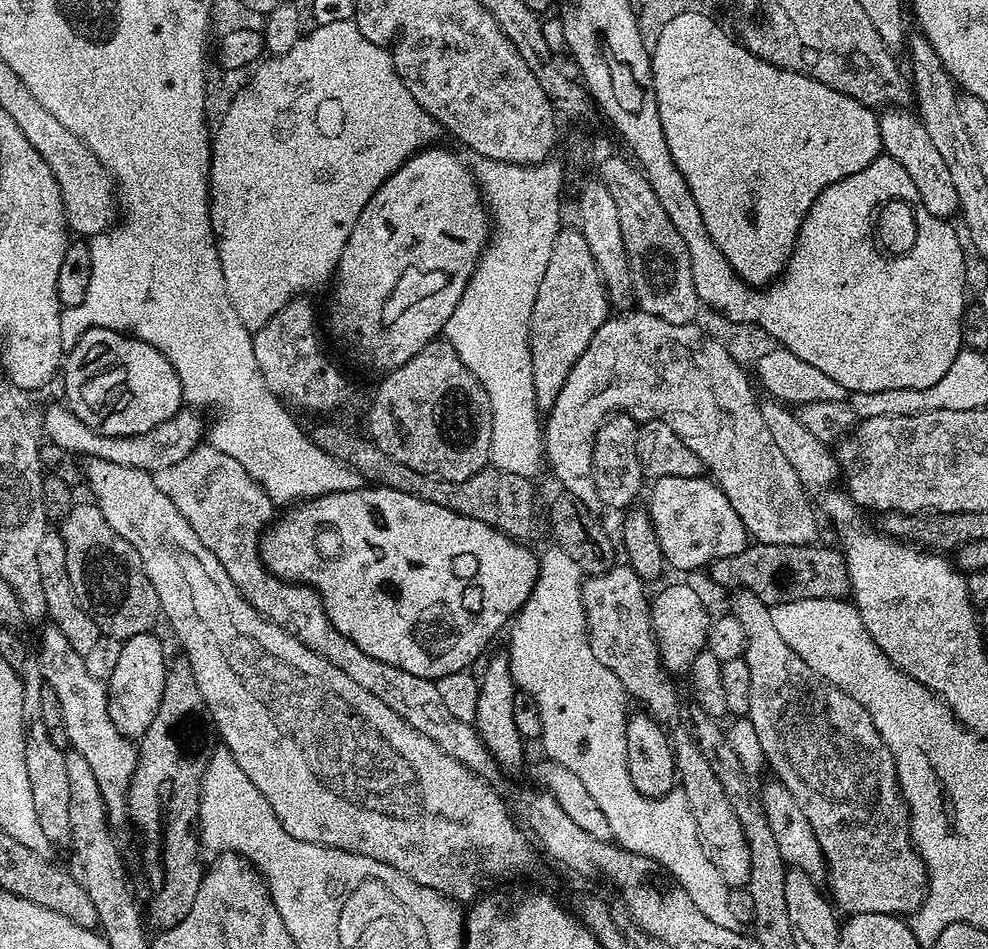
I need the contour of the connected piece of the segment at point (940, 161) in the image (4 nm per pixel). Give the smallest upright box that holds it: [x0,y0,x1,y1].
[878,106,960,217]

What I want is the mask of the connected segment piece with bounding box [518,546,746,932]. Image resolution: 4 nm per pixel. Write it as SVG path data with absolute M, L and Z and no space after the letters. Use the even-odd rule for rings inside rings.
M548 546L544 553L541 551L538 559L540 573L530 598L520 607L518 621L524 664L536 668L534 695L538 714L542 714L543 755L578 774L602 814L606 814L616 844L650 858L663 871L665 868L710 922L726 926L726 930L744 932L746 925L730 914L729 884L703 853L686 794L673 790L655 798L643 796L638 794L634 782L630 782L630 770L626 766L626 723L622 716L620 720L622 689L614 670L594 658L580 593L585 577L578 562L566 550L555 546Z

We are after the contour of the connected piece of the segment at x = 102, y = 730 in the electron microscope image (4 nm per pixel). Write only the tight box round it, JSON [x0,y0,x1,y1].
[38,626,138,826]

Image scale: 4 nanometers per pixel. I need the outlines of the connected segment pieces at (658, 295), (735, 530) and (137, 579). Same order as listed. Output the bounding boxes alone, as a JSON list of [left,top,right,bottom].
[[598,156,702,324],[646,474,750,572],[58,502,162,642]]

